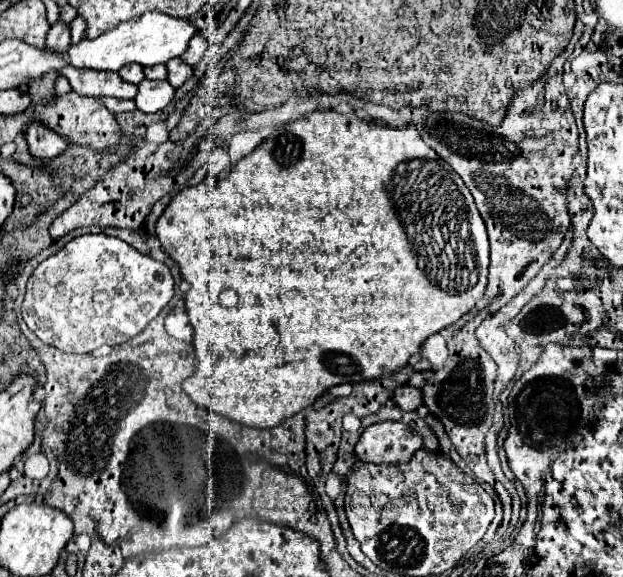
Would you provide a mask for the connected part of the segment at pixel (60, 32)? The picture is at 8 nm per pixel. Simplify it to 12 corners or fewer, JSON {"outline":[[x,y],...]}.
{"outline":[[61,22],[47,32],[47,48],[65,54],[69,28]]}

